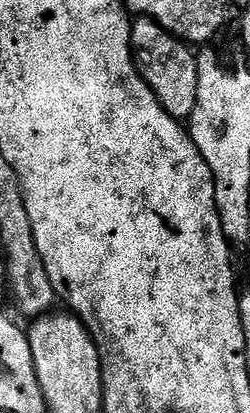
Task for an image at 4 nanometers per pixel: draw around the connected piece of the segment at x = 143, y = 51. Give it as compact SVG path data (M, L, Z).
M139 17L131 24L131 54L135 56L135 68L140 77L147 82L165 113L180 121L190 120L197 105L199 61L196 52L176 35L170 35L164 27L157 25L157 21Z

